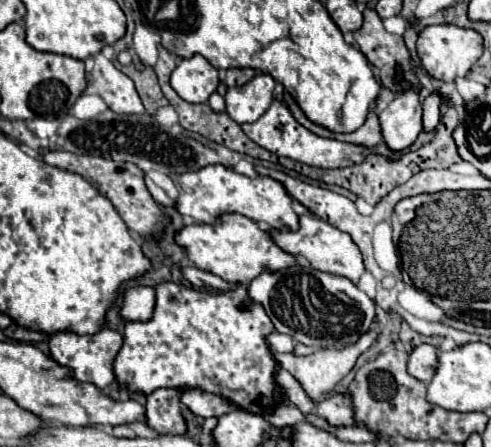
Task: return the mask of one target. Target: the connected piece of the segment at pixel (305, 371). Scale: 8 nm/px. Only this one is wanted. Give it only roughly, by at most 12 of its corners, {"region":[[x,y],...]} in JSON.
{"region":[[374,331],[306,357],[274,353],[314,403],[350,373]]}

